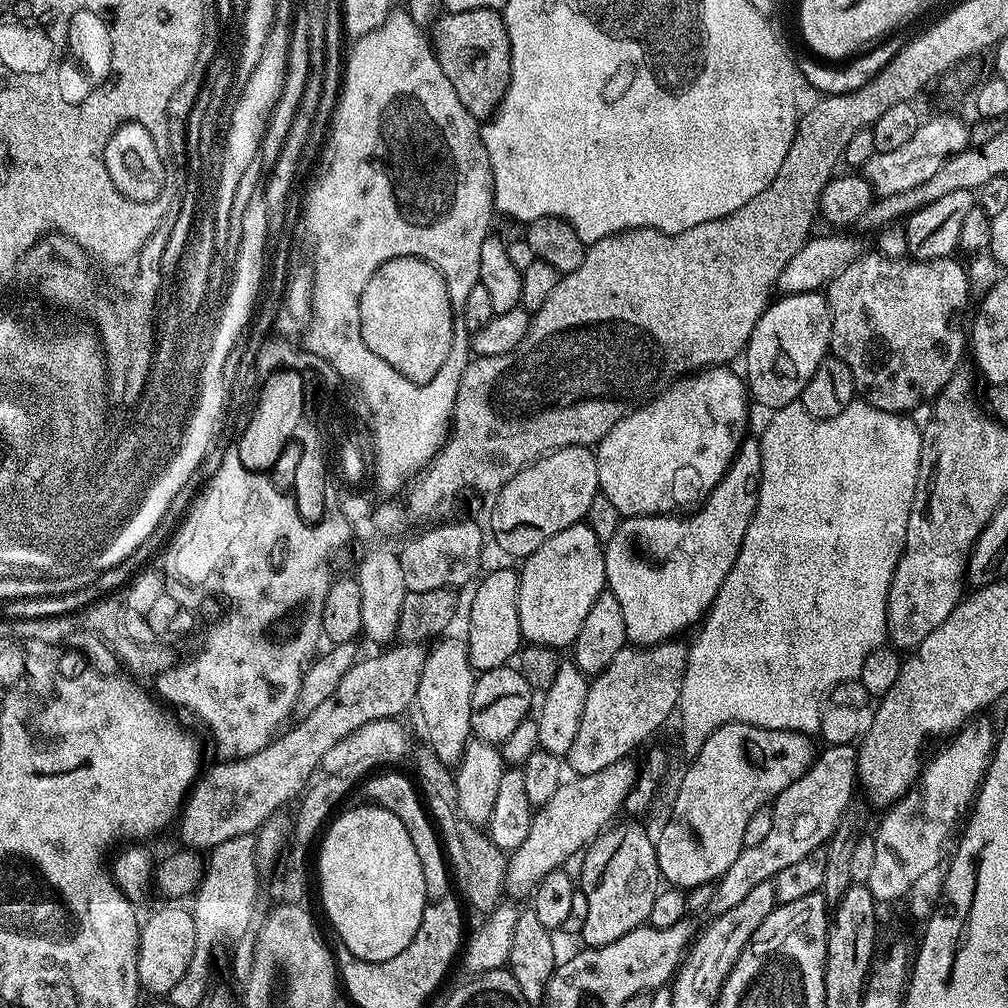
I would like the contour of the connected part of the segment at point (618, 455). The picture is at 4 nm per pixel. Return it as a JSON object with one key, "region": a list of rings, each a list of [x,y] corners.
{"region":[[[713,366],[668,385],[659,396],[623,416],[595,445],[599,491],[618,506],[621,517],[684,514],[699,508],[718,486],[748,428],[750,396],[741,373],[730,369]]]}

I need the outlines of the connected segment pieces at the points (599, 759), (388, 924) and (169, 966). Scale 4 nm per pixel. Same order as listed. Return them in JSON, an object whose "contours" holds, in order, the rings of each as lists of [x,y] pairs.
{"contours":[[[[679,639],[667,640],[664,644],[651,646],[625,646],[600,672],[591,677],[586,694],[586,710],[582,710],[582,722],[578,722],[578,735],[566,753],[566,764],[576,776],[594,774],[606,770],[614,762],[625,759],[631,748],[648,740],[668,720],[668,715],[677,711],[682,690],[682,678],[688,661],[689,645]]],[[[370,803],[360,807],[364,808],[352,808],[340,817],[337,815],[327,825],[319,841],[320,900],[324,903],[324,912],[333,930],[338,934],[338,940],[345,944],[347,950],[366,962],[380,963],[394,958],[410,946],[430,899],[425,879],[422,878],[422,862],[418,862],[418,850],[406,826],[402,826],[402,822],[398,822],[390,810]]],[[[166,908],[162,912],[156,913],[147,921],[143,921],[140,932],[140,953],[138,954],[138,976],[140,978],[140,987],[145,993],[153,992],[160,998],[167,997],[178,982],[190,970],[194,952],[196,950],[196,917],[191,911],[184,908]]]]}

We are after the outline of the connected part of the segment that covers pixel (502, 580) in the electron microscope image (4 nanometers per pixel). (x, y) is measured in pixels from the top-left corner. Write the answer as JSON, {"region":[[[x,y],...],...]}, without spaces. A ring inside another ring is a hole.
{"region":[[[496,568],[480,580],[480,585],[472,592],[472,601],[468,604],[468,636],[466,643],[468,654],[472,658],[472,667],[477,673],[505,667],[508,660],[517,655],[522,647],[520,623],[518,622],[518,582],[517,569]]]}

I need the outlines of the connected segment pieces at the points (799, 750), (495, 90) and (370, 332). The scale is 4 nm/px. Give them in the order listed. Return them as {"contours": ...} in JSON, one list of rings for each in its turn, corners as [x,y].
{"contours":[[[[725,722],[721,728],[714,730],[714,734],[710,734],[710,738],[706,738],[706,742],[700,748],[698,755],[691,757],[688,769],[684,772],[684,777],[680,780],[680,789],[676,792],[676,797],[672,800],[672,813],[668,816],[668,821],[664,824],[664,829],[660,832],[660,840],[655,841],[656,857],[658,858],[658,866],[660,867],[660,875],[671,887],[681,890],[693,890],[704,885],[711,885],[726,874],[726,870],[730,870],[730,866],[734,866],[734,858],[738,858],[742,847],[742,833],[746,822],[750,822],[750,818],[759,808],[765,807],[769,802],[775,801],[777,796],[782,794],[782,790],[786,790],[786,786],[790,786],[794,782],[798,782],[798,778],[802,778],[806,774],[808,767],[814,763],[818,748],[812,745],[813,737],[802,732],[791,732],[788,728],[755,728],[749,724],[738,724],[735,722]]],[[[483,8],[473,12],[448,12],[441,15],[436,22],[437,24],[430,28],[430,39],[432,48],[436,51],[438,66],[442,66],[442,74],[450,78],[450,86],[454,86],[462,106],[466,106],[472,117],[477,122],[487,121],[504,100],[512,73],[512,47],[503,15],[495,8]]],[[[398,256],[380,264],[359,299],[363,342],[416,385],[430,383],[446,362],[456,329],[452,315],[448,283],[432,263],[418,256]]]]}

